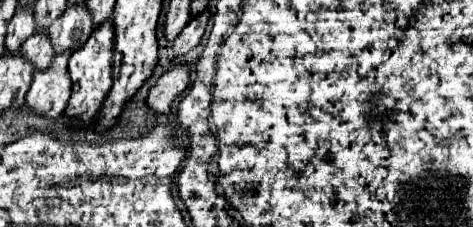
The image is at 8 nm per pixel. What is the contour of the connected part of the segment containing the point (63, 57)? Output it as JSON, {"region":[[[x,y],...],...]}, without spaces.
{"region":[[[70,52],[54,56],[48,70],[34,72],[32,86],[26,94],[28,108],[50,122],[56,122],[64,114],[70,98],[72,82],[68,76],[68,54]]]}

